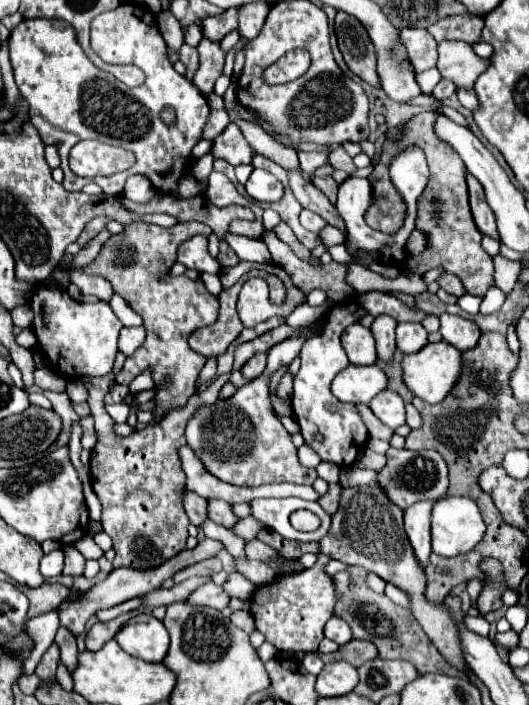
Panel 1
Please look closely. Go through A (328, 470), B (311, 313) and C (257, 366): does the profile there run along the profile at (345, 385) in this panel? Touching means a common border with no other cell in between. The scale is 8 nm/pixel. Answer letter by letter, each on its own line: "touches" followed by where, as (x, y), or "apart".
A: apart
B: apart
C: apart

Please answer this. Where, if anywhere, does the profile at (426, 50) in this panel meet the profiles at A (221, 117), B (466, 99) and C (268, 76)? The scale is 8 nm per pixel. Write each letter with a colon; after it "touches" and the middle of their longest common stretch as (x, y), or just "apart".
A: apart
B: apart
C: apart

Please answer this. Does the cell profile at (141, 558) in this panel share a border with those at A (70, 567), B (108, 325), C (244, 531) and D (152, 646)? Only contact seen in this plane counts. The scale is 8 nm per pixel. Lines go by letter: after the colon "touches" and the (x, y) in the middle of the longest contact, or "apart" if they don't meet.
A: apart
B: touches (103, 374)
C: apart
D: apart

